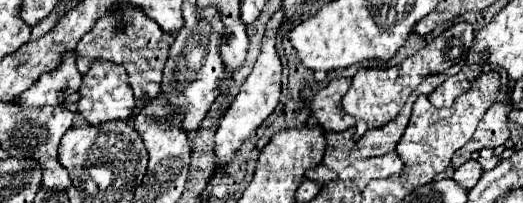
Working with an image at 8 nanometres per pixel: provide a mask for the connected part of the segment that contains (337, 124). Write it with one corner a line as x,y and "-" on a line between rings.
332,79
322,91
318,91
310,103
310,111
324,131
346,131
354,125
354,117
344,113
340,99
350,89
350,79

